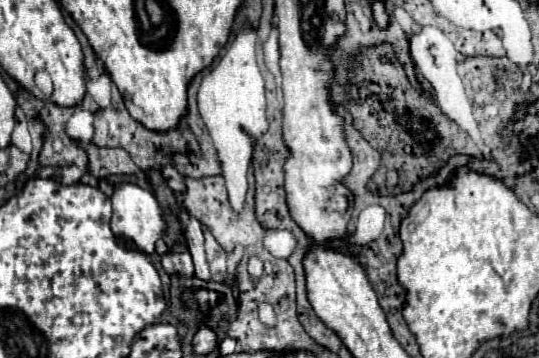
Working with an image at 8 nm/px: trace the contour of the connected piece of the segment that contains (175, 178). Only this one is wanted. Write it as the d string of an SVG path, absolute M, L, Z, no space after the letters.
M165 166L165 168L161 170L161 174L163 174L163 178L165 178L167 184L169 184L169 188L171 188L175 194L185 194L183 176L181 176L173 166Z

